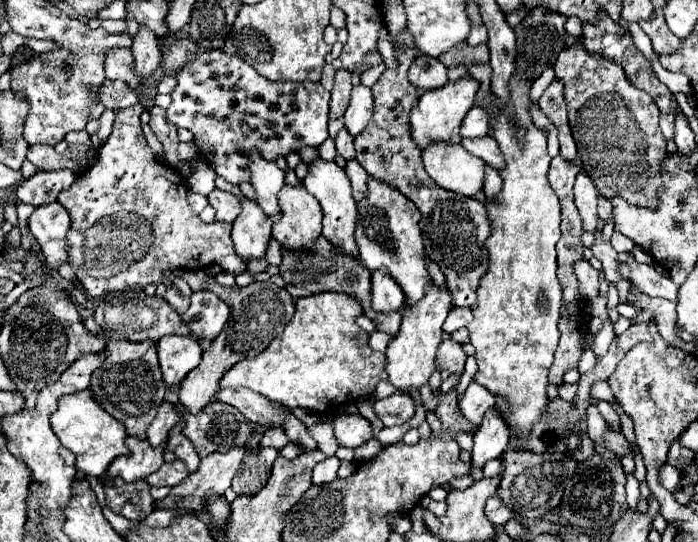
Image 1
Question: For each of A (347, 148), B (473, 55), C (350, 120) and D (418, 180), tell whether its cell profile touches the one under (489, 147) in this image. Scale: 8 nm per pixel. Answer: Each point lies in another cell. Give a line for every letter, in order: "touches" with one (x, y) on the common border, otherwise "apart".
A: apart
B: apart
C: apart
D: apart

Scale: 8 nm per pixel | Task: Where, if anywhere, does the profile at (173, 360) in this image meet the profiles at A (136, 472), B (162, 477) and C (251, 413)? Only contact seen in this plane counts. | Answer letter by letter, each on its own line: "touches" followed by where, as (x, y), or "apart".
A: apart
B: apart
C: apart

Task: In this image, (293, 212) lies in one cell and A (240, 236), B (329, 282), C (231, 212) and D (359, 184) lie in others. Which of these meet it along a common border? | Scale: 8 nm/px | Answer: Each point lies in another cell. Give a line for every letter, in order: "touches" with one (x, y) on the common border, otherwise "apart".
A: touches (273, 225)
B: touches (302, 249)
C: apart
D: apart

